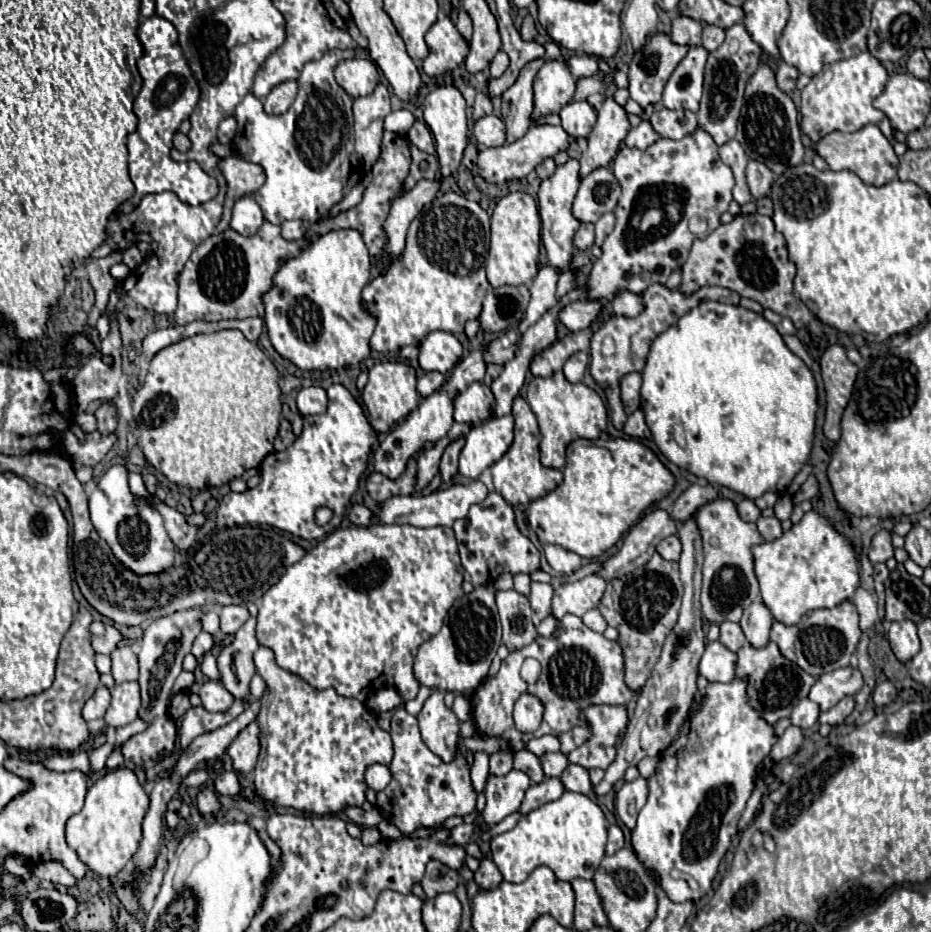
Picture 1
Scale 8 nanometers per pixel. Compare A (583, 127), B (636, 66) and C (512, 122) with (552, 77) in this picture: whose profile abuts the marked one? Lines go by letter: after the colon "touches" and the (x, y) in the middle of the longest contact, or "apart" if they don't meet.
A: touches (565, 105)
B: apart
C: touches (532, 93)

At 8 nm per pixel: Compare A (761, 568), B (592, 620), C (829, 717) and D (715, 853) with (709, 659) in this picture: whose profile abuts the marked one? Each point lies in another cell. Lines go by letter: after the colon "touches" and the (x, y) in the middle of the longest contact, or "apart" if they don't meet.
A: apart
B: apart
C: apart
D: touches (722, 682)

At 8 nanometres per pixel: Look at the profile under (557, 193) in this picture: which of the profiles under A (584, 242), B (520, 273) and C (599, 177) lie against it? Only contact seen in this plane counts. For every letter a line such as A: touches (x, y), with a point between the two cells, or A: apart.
A: touches (574, 235)
B: touches (540, 225)
C: touches (572, 204)

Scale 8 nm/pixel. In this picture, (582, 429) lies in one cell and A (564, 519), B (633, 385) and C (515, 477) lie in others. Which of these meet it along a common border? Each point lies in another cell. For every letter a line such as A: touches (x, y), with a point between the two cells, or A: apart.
A: touches (571, 442)
B: apart
C: touches (541, 436)

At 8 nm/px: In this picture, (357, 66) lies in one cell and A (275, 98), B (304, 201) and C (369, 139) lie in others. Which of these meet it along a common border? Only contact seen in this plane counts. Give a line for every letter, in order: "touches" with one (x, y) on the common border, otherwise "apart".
A: apart
B: touches (335, 78)
C: touches (365, 95)

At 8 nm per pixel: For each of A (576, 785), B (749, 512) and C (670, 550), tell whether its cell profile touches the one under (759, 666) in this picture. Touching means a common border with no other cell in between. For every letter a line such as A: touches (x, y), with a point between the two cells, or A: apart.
A: apart
B: apart
C: apart

